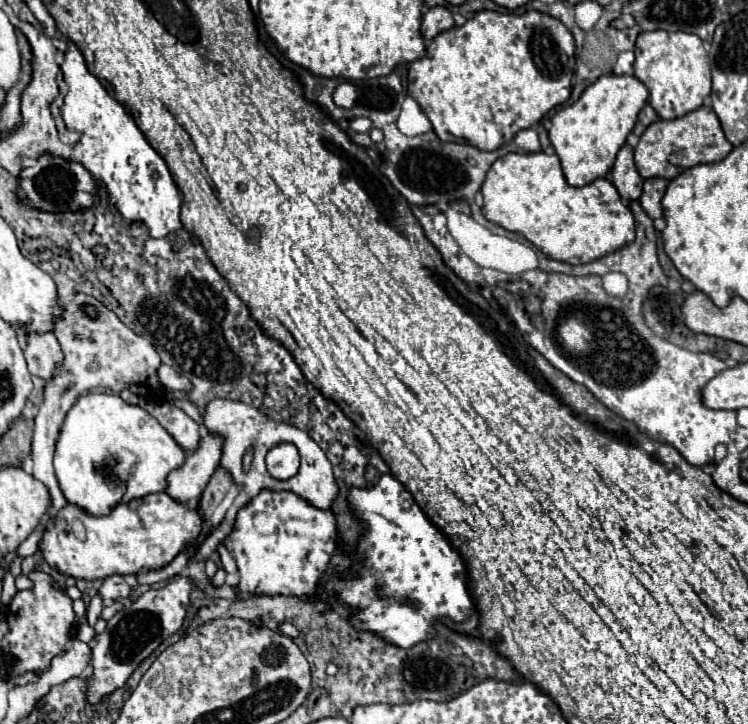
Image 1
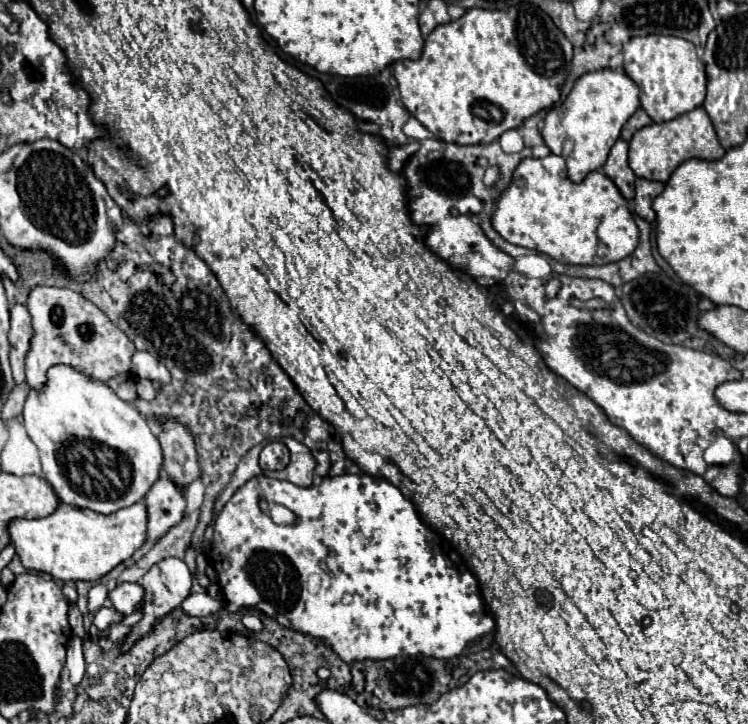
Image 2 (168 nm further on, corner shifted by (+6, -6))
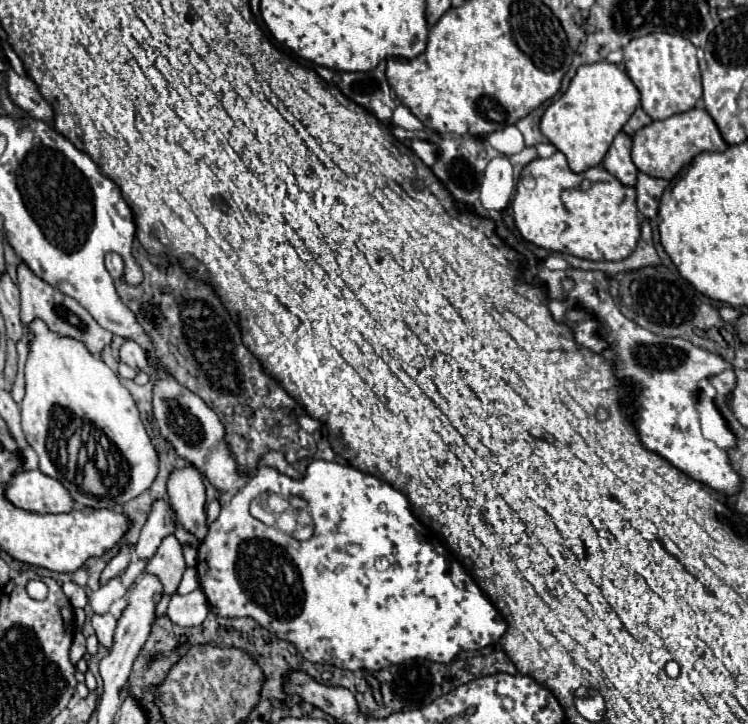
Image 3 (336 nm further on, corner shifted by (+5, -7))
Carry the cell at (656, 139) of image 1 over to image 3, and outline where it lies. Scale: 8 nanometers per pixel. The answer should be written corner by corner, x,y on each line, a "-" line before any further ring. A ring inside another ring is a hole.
695,107
685,113
677,113
669,119
653,121
653,123
645,125
643,129
639,129
633,135
631,155
633,155
633,163
639,171
643,171
651,177
671,181
685,165
691,163
691,159
695,155
699,155
703,151
725,151
725,149
727,149
727,143
723,141
711,115
703,107

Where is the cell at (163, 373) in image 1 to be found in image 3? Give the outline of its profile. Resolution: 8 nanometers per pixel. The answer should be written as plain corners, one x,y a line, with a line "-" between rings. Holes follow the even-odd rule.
125,341
119,347
119,359
123,363
127,363
129,367
133,367
133,369
147,369
149,367
145,351
135,341

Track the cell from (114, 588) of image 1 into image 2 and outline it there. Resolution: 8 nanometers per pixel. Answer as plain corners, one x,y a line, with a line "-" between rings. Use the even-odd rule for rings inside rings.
122,582
108,592
108,600
122,614
132,614
134,610
138,610
142,606
142,598
144,598
142,586
128,582

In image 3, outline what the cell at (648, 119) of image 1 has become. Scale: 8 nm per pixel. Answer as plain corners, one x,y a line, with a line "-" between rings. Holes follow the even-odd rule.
637,107
635,113
631,115
631,119
625,123
623,131
625,131
627,135
633,135
637,129
641,129
641,127
645,127
645,125
649,125
649,123
651,123
651,117
649,117
641,107

